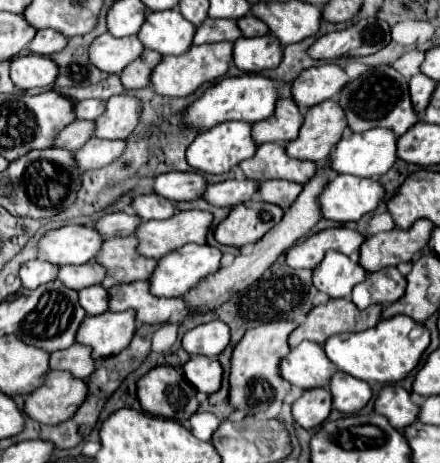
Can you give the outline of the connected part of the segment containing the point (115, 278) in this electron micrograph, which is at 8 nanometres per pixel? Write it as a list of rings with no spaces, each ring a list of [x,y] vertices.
[[[133,235],[103,241],[95,261],[107,269],[107,275],[101,283],[105,289],[121,283],[131,283],[137,279],[147,281],[151,277],[157,261],[141,257],[135,247],[137,239]]]

